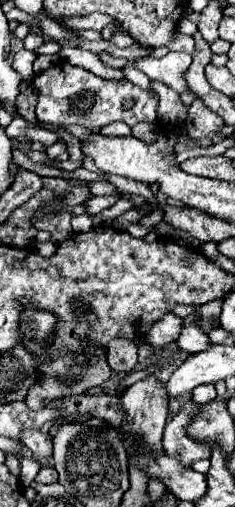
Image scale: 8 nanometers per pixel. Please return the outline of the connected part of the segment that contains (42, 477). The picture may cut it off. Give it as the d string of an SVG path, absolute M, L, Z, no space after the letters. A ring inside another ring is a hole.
M42 466L40 472L38 472L38 476L36 476L36 482L40 482L40 484L58 482L58 472L56 472L56 468L52 468L52 466Z

